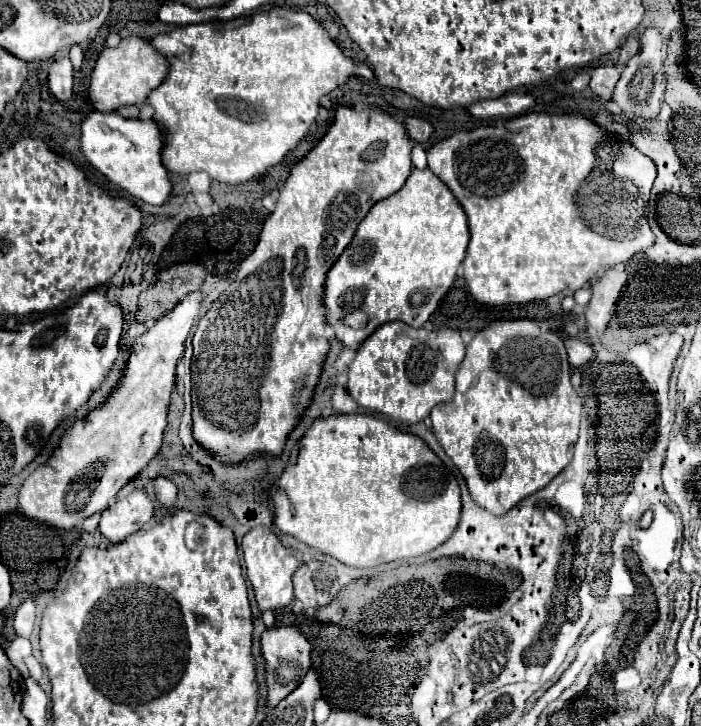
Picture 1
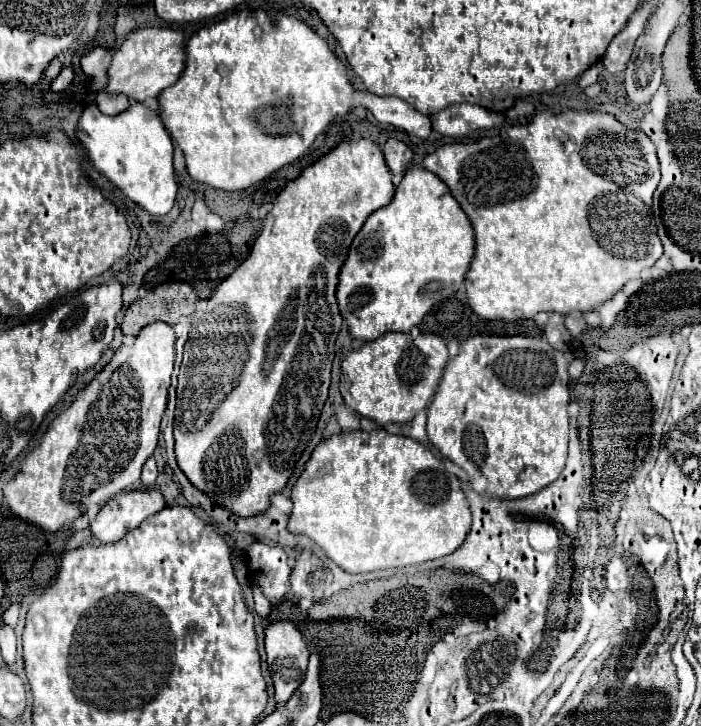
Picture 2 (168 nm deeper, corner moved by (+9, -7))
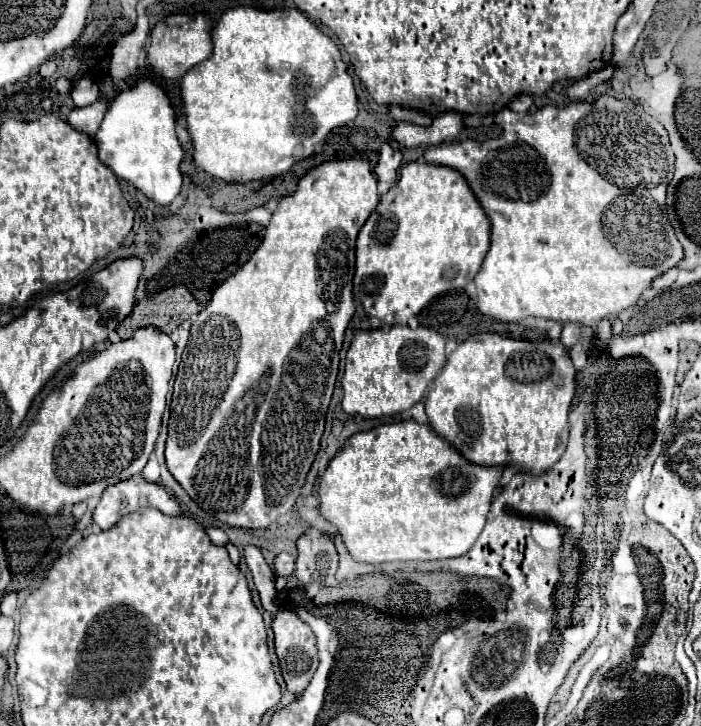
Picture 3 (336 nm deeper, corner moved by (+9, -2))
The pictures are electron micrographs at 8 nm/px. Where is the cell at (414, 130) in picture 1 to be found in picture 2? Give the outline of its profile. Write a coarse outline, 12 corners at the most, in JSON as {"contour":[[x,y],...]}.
{"contour":[[387,139],[385,161],[395,175],[411,163],[413,149]]}

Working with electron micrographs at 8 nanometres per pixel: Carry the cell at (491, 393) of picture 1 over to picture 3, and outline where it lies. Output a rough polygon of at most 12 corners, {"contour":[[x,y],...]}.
{"contour":[[469,338],[425,400],[481,466],[541,474],[575,366],[553,342]]}

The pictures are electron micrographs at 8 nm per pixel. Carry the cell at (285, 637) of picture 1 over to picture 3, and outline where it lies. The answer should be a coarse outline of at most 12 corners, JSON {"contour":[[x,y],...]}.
{"contour":[[291,610],[273,620],[287,690],[301,694],[317,666],[313,630]]}

